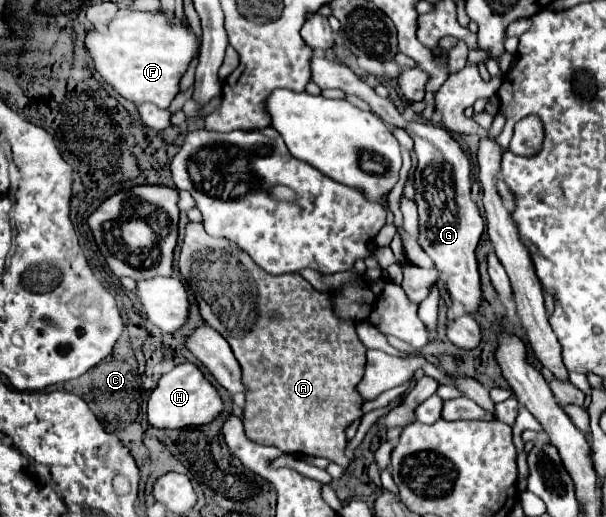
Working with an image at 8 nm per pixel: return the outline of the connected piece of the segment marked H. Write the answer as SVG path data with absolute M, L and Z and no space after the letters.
M181 363L165 373L149 395L147 419L157 429L181 429L189 425L205 425L223 411L223 401L215 387L203 377L197 365Z

